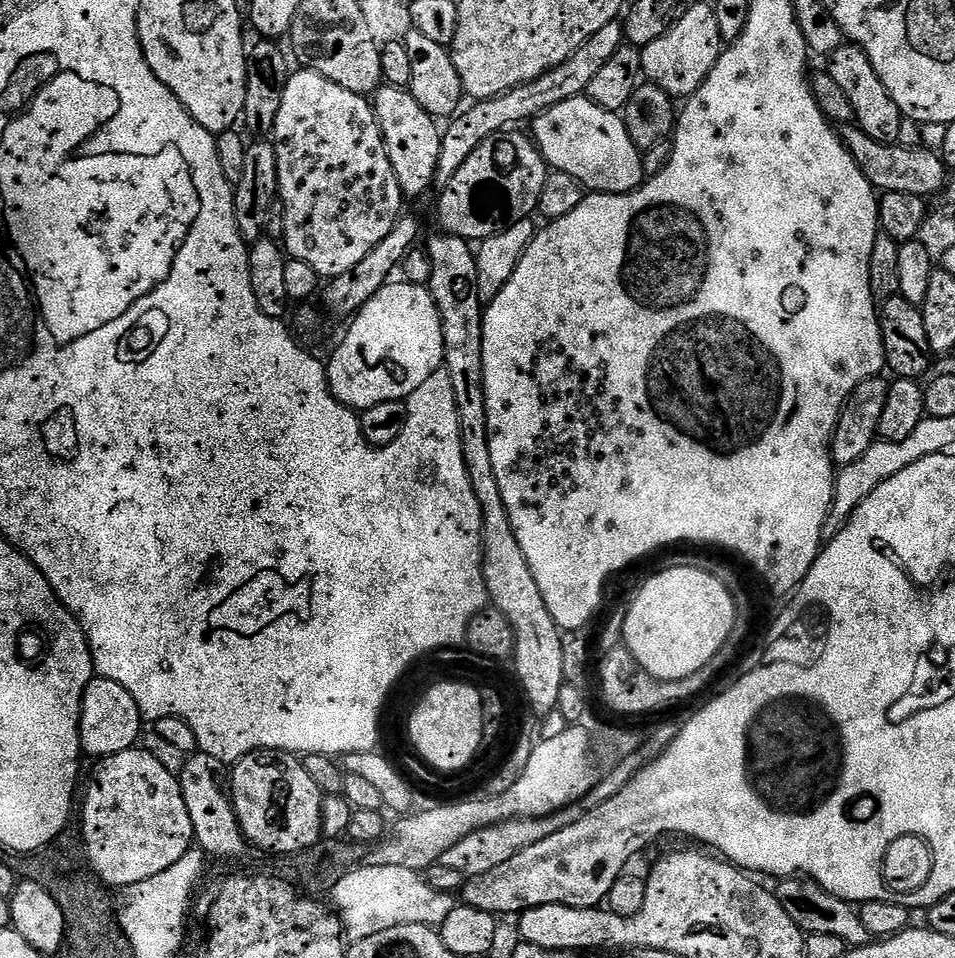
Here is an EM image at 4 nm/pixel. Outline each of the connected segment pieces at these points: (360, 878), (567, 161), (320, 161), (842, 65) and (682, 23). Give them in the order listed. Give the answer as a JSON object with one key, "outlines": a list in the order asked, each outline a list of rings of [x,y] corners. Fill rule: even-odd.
{"outlines":[[[[357,866],[347,872],[330,893],[343,935],[352,942],[370,938],[370,934],[382,934],[382,930],[391,930],[394,926],[439,926],[454,906],[452,898],[449,893],[433,890],[417,871],[399,866]]],[[[587,95],[575,96],[536,117],[530,135],[549,169],[570,174],[585,189],[598,192],[635,192],[646,177],[641,149],[634,146],[623,115],[607,112]]],[[[296,71],[284,81],[278,114],[270,133],[276,155],[278,208],[284,211],[282,244],[291,259],[314,266],[321,278],[331,278],[354,270],[354,266],[394,230],[402,215],[400,203],[405,203],[406,197],[400,190],[394,166],[390,166],[375,107],[365,97],[338,86],[338,82],[330,82],[330,78],[322,74]]],[[[851,42],[845,43],[837,52],[827,57],[826,70],[830,74],[830,78],[834,78],[834,82],[838,82],[838,86],[846,93],[846,98],[850,98],[856,127],[864,131],[870,138],[874,138],[874,142],[897,143],[898,130],[905,117],[901,116],[898,106],[894,102],[894,98],[890,98],[886,86],[882,86],[882,78],[878,78],[874,66],[870,66],[870,58],[866,58],[862,49]]],[[[708,3],[692,4],[687,8],[688,5],[677,15],[672,27],[662,34],[662,38],[654,38],[654,42],[640,49],[643,79],[673,98],[693,96],[698,86],[706,82],[710,70],[714,70],[722,51],[715,7]]]]}

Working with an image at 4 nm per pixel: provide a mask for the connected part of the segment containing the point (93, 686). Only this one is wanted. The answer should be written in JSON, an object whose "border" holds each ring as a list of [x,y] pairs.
{"border":[[[103,678],[89,680],[80,700],[80,750],[85,757],[103,758],[122,754],[122,750],[137,747],[142,736],[140,707],[118,682]]]}

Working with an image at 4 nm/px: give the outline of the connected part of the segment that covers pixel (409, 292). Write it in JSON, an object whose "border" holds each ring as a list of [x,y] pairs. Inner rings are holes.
{"border":[[[423,283],[384,285],[366,306],[362,306],[347,325],[348,333],[340,340],[340,345],[332,352],[332,357],[326,360],[328,374],[328,389],[332,397],[340,404],[353,410],[363,410],[370,406],[379,406],[382,402],[404,402],[409,396],[430,378],[444,363],[444,339],[442,324],[436,309],[436,303],[431,292]]]}

